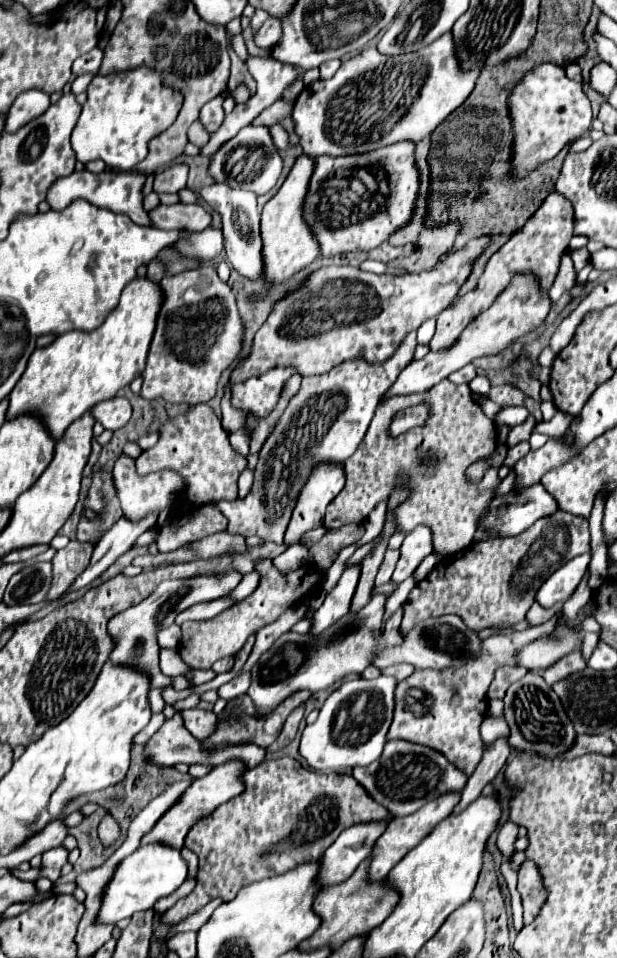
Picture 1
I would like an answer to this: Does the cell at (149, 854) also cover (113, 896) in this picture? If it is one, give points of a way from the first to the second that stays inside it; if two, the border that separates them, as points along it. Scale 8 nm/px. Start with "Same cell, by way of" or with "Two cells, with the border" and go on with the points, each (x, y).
Same cell, by way of (137, 875)

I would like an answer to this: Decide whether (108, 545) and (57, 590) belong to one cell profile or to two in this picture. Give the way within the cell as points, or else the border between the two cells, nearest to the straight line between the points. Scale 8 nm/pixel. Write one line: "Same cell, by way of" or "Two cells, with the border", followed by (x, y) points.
Two cells, with the border (69, 592), (69, 588), (79, 577), (79, 574), (82, 574), (86, 567), (90, 565), (92, 553), (96, 546), (95, 543)

